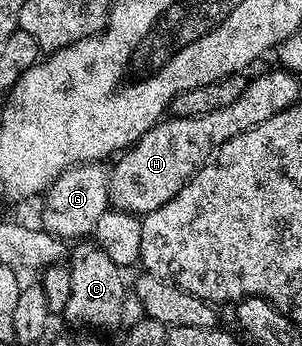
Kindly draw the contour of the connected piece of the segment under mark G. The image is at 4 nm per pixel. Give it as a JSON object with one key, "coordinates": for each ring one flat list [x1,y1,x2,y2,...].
{"coordinates":[[104,162,77,163,67,169,49,190,44,192,45,204,41,207,40,226,52,235,66,241,81,241,92,236,95,225,99,225,99,217,110,210,109,172]]}

